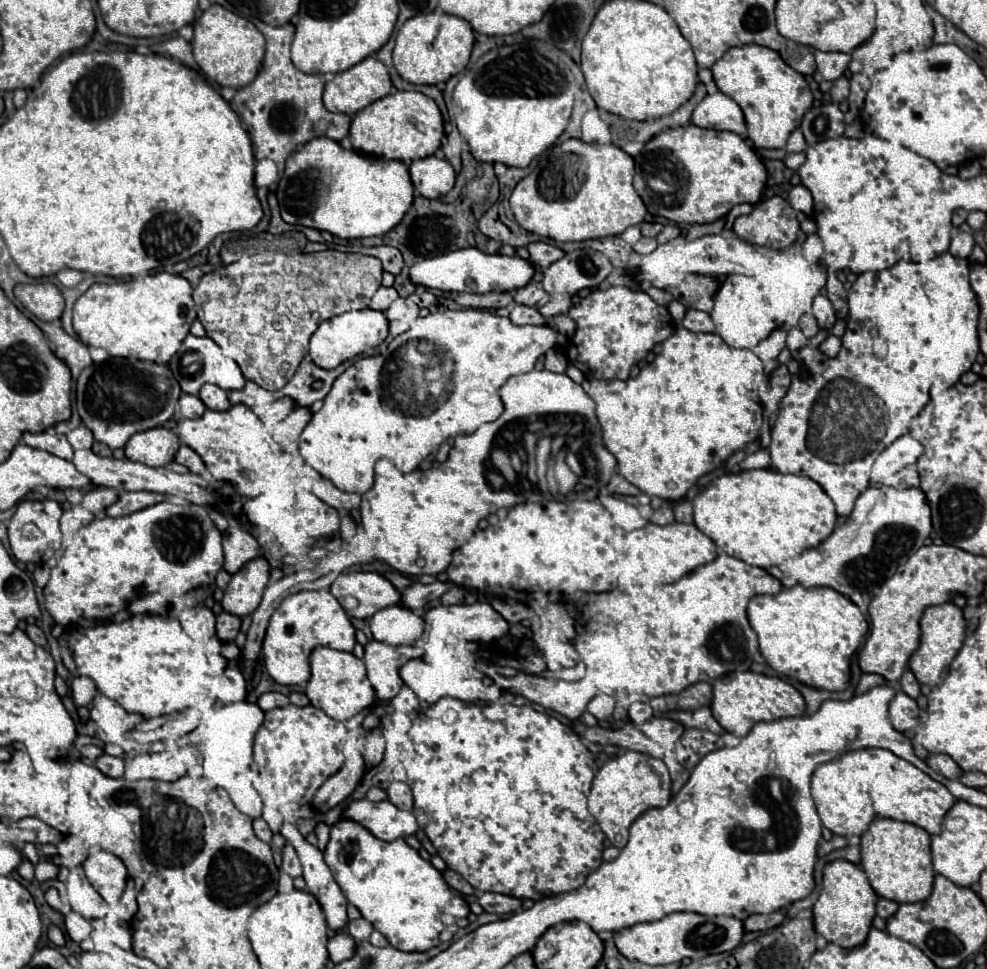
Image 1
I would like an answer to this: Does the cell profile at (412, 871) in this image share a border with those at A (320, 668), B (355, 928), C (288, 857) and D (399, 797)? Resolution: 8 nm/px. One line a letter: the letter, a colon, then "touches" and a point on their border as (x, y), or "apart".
A: apart
B: touches (368, 921)
C: apart
D: apart

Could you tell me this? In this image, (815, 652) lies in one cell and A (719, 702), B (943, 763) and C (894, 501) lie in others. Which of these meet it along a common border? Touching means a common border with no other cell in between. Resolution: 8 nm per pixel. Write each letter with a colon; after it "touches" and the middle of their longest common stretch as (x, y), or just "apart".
A: touches (784, 677)
B: apart
C: touches (823, 586)

